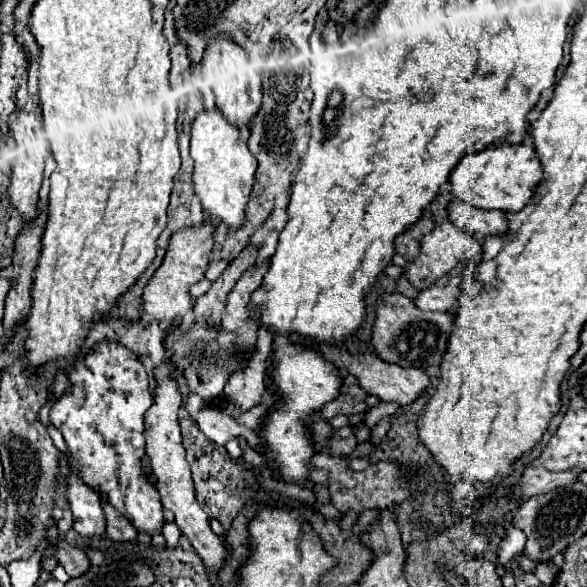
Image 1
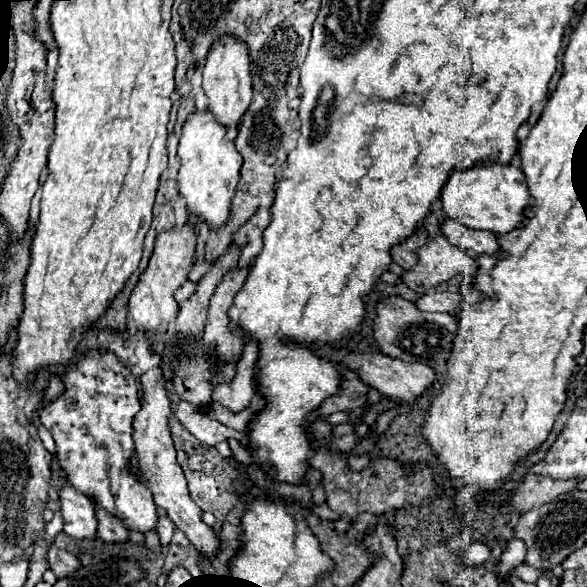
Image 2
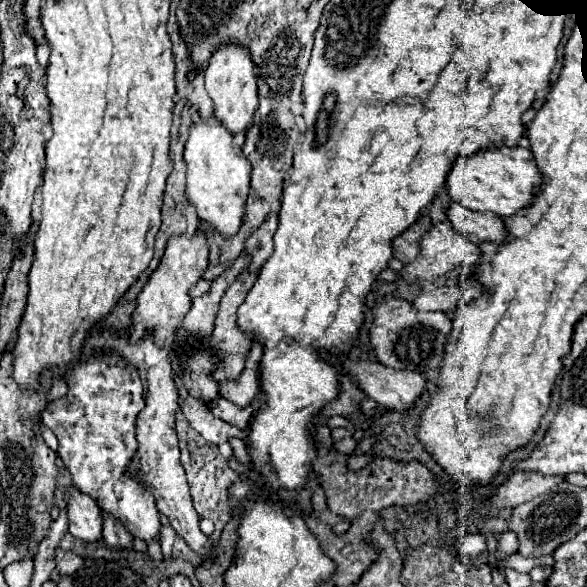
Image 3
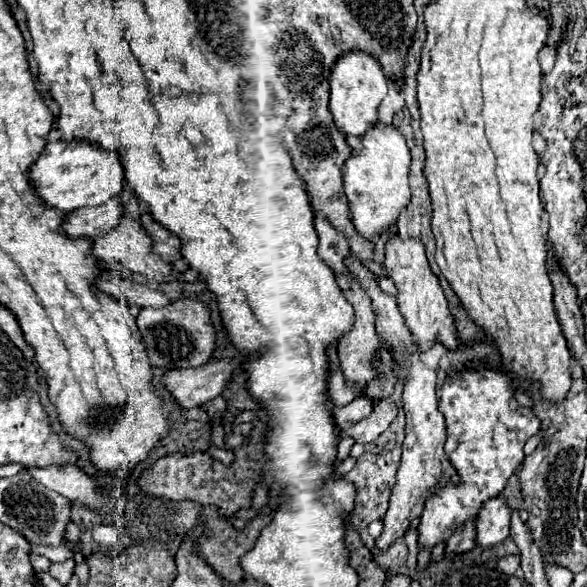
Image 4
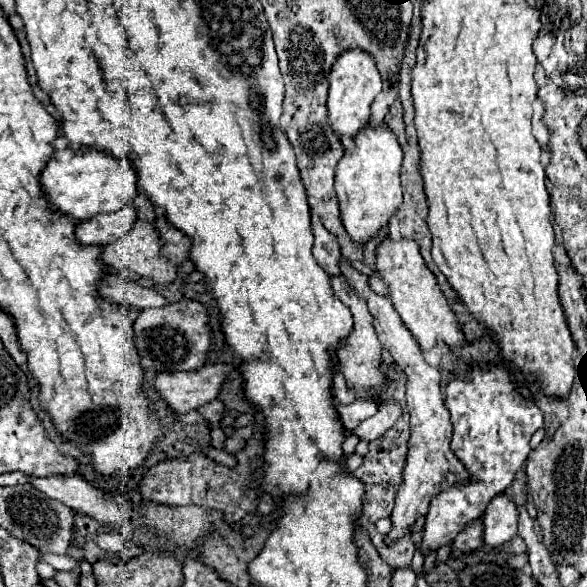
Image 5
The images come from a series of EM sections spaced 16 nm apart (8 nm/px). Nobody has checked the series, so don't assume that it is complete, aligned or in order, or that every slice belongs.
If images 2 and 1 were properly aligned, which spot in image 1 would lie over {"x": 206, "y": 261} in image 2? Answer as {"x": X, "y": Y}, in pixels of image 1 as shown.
{"x": 224, "y": 261}

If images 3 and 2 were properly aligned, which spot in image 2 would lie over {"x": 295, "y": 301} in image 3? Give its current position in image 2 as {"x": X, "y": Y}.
{"x": 290, "y": 301}

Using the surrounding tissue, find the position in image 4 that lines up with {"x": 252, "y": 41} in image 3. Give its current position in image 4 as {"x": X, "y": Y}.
{"x": 333, "y": 44}

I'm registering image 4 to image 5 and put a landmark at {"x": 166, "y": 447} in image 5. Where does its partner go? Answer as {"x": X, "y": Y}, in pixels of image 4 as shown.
{"x": 167, "y": 442}

